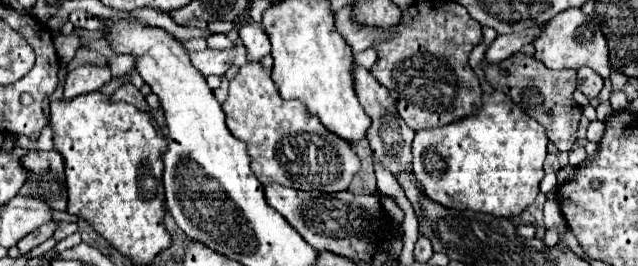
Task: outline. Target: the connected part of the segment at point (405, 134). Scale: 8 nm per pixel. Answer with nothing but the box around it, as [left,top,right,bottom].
[354,66,414,176]

